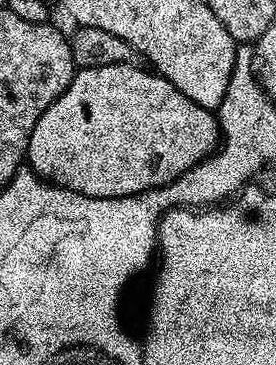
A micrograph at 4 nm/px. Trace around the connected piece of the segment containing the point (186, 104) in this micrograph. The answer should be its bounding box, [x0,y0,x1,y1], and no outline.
[26,63,219,197]

